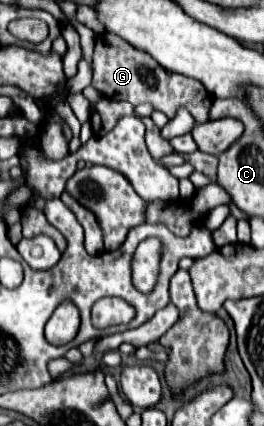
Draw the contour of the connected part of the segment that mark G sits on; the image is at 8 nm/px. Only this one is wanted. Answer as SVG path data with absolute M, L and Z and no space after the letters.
M114 34L96 36L92 86L112 100L128 100L134 106L150 102L154 110L164 112L168 118L174 118L176 110L184 106L196 122L206 122L212 104L212 96L198 80L164 70L150 54L132 48L130 44L126 44L126 40L120 40L120 36Z

